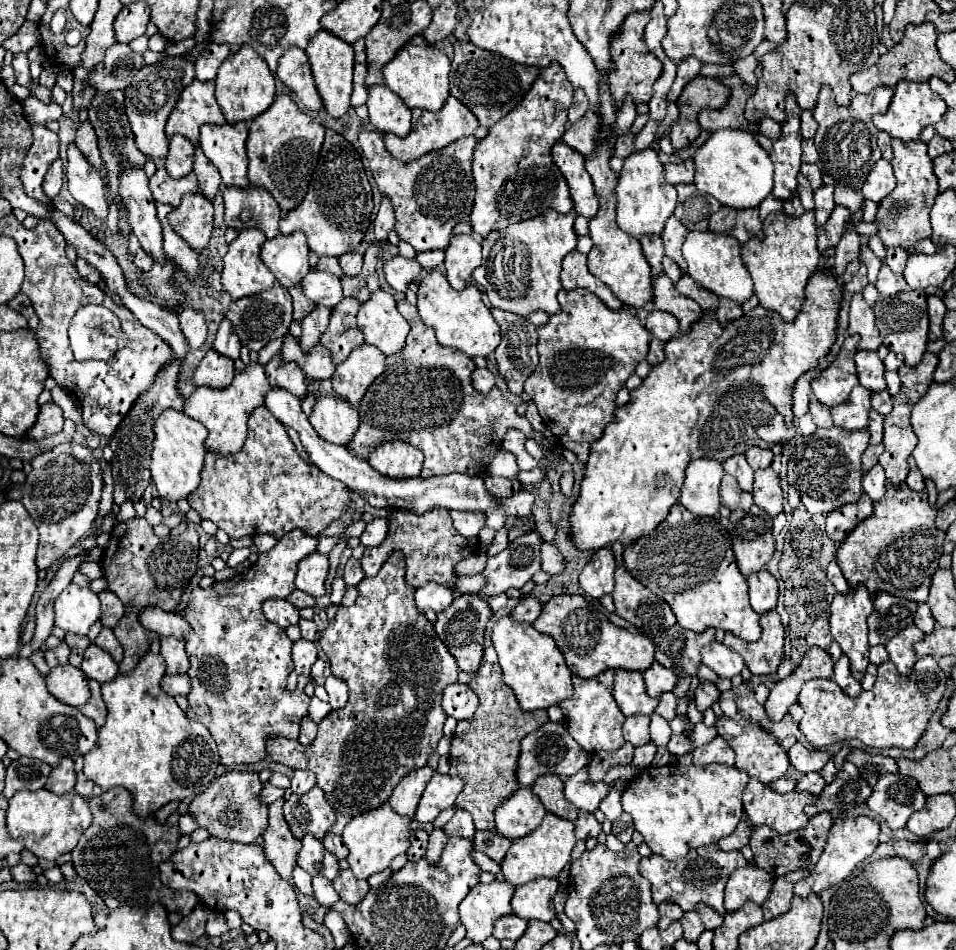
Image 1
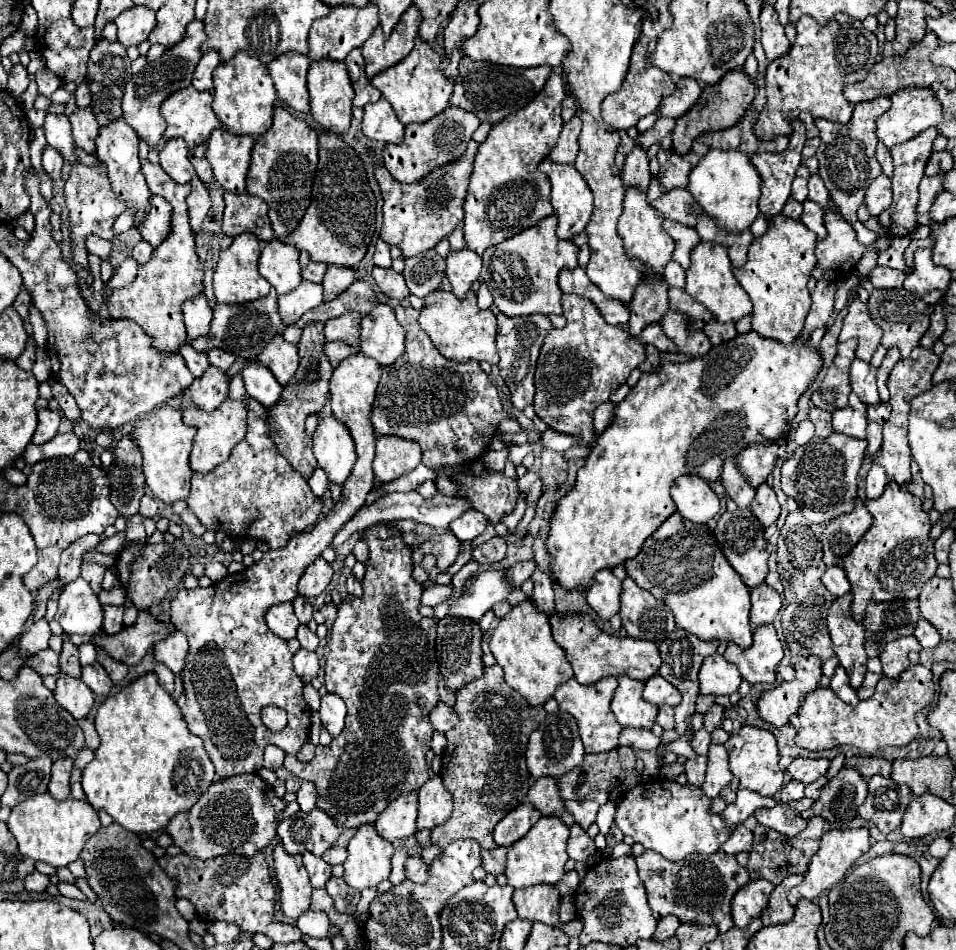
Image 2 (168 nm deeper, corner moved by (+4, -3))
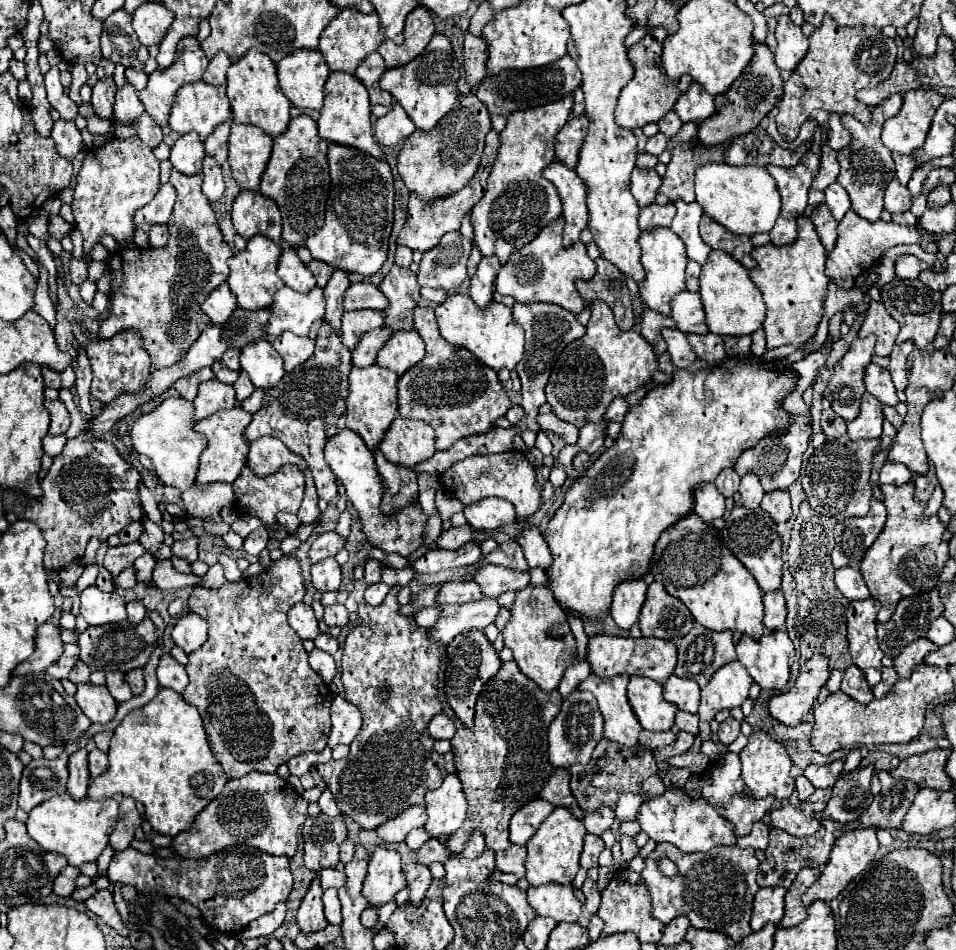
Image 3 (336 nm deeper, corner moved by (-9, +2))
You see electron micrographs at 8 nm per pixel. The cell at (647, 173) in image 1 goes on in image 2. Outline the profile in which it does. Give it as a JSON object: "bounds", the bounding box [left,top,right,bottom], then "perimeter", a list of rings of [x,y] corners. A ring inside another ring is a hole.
{"bounds":[618,190,674,276],"perimeter":[[[626,190],[624,210],[622,210],[622,216],[618,220],[618,234],[622,238],[626,256],[630,260],[640,260],[644,264],[642,266],[642,274],[644,276],[648,276],[648,272],[664,276],[664,266],[672,260],[674,242],[662,230],[662,222],[664,222],[664,218],[660,218],[660,214],[656,214],[656,210],[652,210],[652,206],[646,200],[644,192],[640,192],[640,190]]]}

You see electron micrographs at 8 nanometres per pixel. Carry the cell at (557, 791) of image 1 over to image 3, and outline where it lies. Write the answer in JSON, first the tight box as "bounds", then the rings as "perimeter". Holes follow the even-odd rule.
{"bounds":[541,769,583,819],"perimeter":[[[555,769],[555,773],[549,777],[549,781],[541,789],[541,799],[549,801],[555,807],[569,809],[577,819],[583,819],[583,811],[577,805],[577,799],[571,795],[569,789],[569,771],[567,769]]]}

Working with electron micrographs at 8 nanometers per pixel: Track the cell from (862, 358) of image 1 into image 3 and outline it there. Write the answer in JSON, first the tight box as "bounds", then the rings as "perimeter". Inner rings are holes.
{"bounds":[865,363,899,405],"perimeter":[[[869,363],[865,369],[865,385],[871,395],[875,395],[883,405],[897,405],[899,399],[895,395],[895,387],[887,369]]]}

